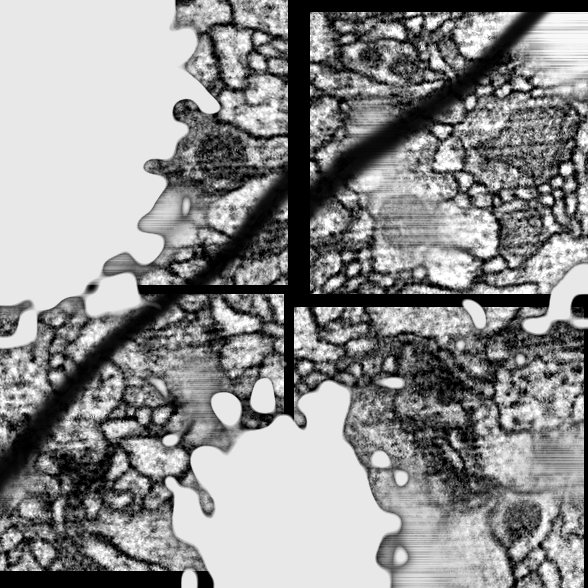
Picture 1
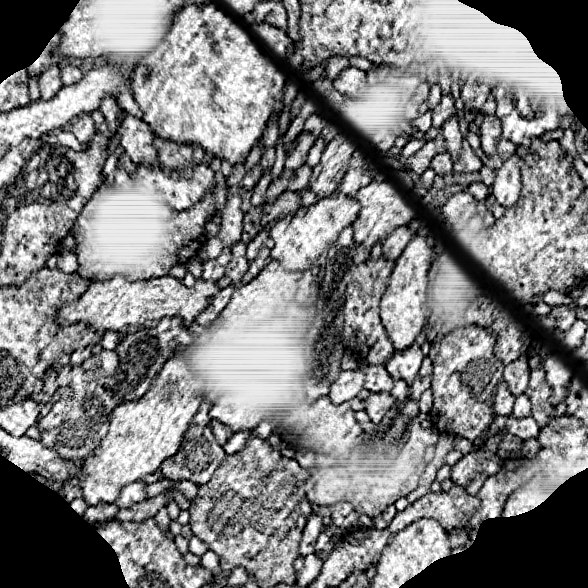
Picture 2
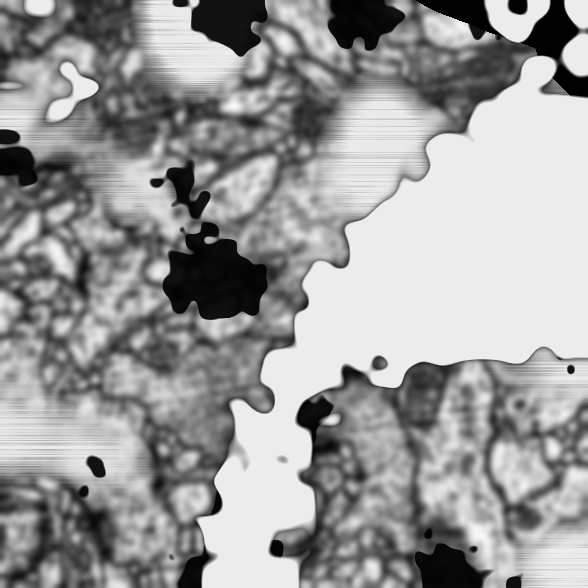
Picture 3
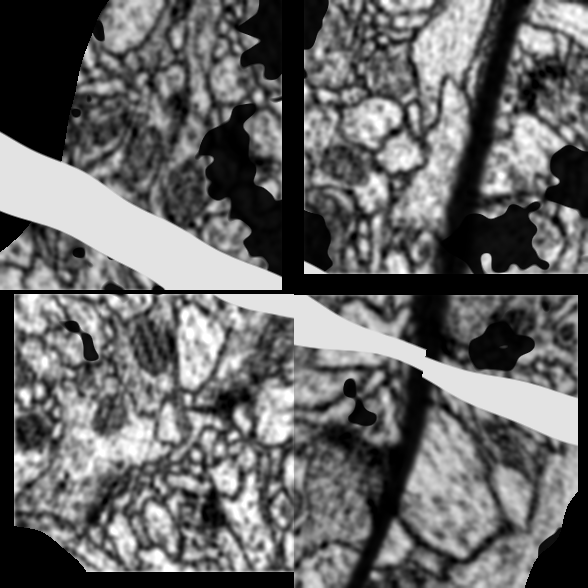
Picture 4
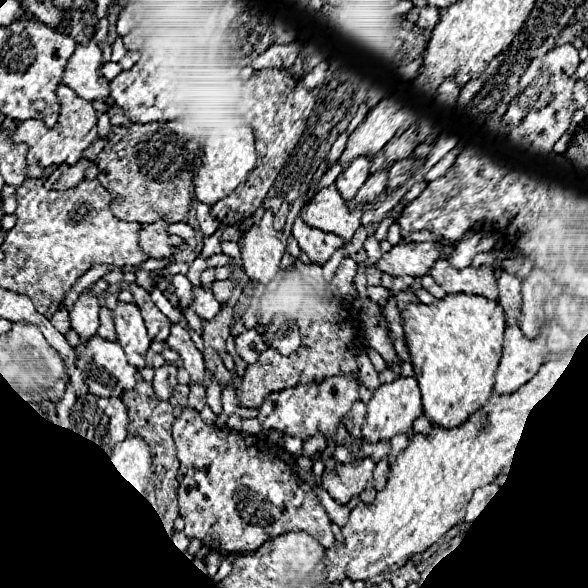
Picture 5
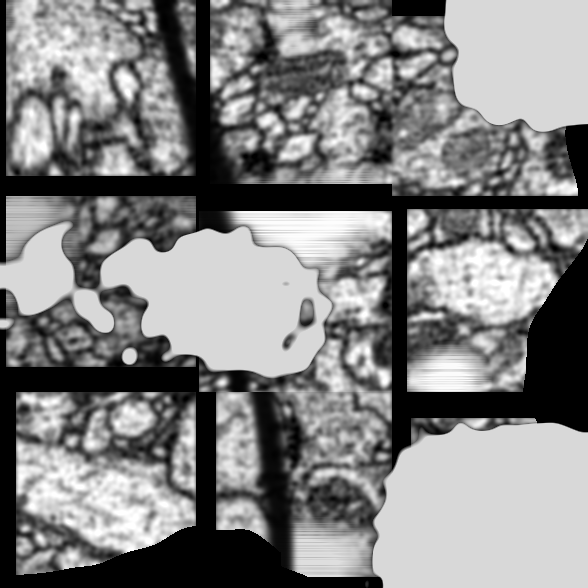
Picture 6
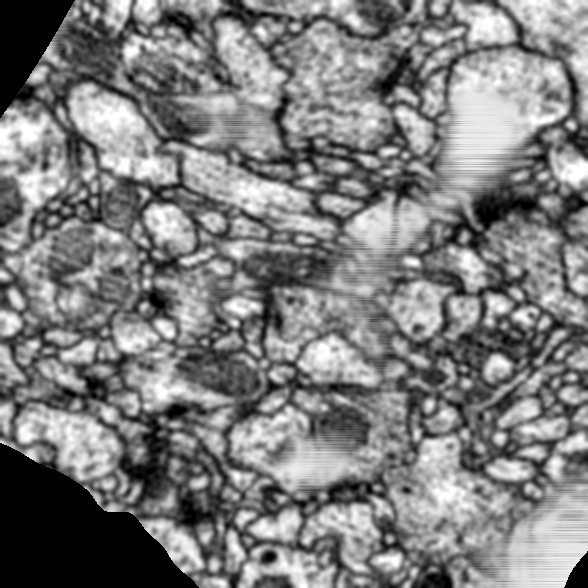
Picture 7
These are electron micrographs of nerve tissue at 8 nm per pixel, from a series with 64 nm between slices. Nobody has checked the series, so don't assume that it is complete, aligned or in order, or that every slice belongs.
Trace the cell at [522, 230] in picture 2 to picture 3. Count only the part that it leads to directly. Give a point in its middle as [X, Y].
[135, 145]

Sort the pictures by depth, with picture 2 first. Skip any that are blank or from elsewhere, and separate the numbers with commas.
2, 6, 7, 5, 4, 1, 3

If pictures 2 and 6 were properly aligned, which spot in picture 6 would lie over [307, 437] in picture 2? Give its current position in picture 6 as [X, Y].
[367, 125]

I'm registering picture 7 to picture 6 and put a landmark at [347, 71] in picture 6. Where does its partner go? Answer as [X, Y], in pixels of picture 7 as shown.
[173, 351]

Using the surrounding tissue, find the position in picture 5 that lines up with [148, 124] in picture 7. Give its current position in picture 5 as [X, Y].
[479, 77]

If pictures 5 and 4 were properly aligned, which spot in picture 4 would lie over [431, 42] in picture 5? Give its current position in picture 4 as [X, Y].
[415, 72]

